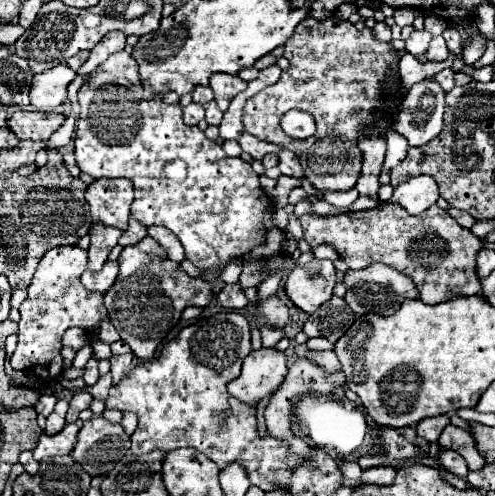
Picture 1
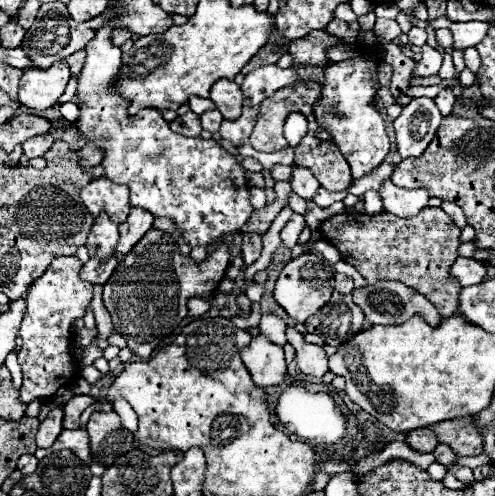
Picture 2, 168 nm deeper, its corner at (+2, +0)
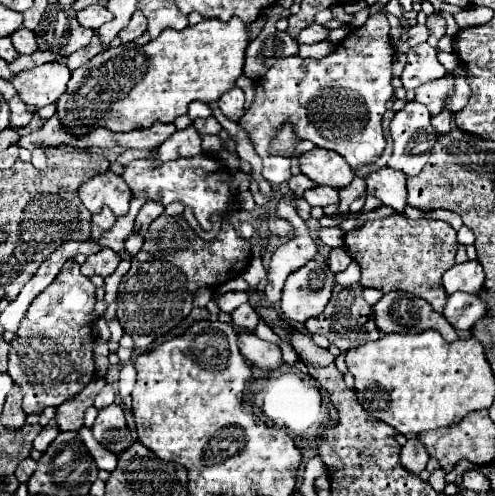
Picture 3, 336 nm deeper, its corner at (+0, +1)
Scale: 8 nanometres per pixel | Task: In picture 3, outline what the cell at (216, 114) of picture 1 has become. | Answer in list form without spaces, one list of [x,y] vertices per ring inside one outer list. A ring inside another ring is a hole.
[[[214,117],[196,119],[196,121],[194,121],[194,129],[196,129],[200,135],[218,135],[218,133],[222,131],[220,123],[218,123]]]

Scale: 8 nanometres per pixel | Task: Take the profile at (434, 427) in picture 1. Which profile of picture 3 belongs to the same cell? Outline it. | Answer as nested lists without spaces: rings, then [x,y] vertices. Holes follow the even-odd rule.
[[[416,437],[408,439],[406,445],[400,451],[400,463],[402,463],[402,467],[406,467],[414,475],[418,475],[420,471],[426,469],[428,459],[430,459],[430,455],[426,453],[426,447]]]

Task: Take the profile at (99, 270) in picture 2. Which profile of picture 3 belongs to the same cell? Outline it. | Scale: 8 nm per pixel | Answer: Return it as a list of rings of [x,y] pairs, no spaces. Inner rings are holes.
[[[102,249],[102,251],[98,251],[86,259],[86,263],[82,265],[82,275],[86,275],[86,277],[90,277],[90,275],[108,277],[114,273],[118,263],[120,263],[118,253],[114,253],[110,249]]]

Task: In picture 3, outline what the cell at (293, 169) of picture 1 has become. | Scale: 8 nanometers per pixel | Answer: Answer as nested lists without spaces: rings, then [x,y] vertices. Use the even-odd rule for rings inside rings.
[[[316,187],[316,189],[310,189],[310,191],[306,191],[304,199],[306,199],[312,207],[314,207],[314,205],[326,207],[326,205],[340,203],[338,189],[334,189],[334,187]]]

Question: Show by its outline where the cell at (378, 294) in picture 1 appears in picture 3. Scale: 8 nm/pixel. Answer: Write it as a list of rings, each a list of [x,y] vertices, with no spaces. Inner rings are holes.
[[[404,291],[386,293],[374,305],[374,315],[378,329],[384,333],[418,335],[420,331],[436,329],[448,343],[460,337],[458,331],[444,319],[444,315],[430,307],[430,303]]]

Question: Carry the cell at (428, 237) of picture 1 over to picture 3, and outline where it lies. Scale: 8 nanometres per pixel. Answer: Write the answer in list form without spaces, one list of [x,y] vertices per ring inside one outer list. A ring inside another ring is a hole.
[[[392,213],[390,217],[368,221],[360,229],[348,231],[344,235],[344,247],[362,269],[360,283],[364,287],[374,287],[382,293],[410,291],[426,299],[434,311],[442,313],[448,295],[440,279],[442,273],[454,265],[458,249],[456,231],[448,223],[430,219],[412,221],[400,213]]]

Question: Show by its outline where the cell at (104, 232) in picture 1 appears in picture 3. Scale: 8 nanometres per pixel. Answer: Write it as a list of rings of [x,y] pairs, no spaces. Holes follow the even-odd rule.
[[[102,207],[102,211],[92,217],[92,239],[98,241],[100,235],[114,225],[114,221],[116,221],[116,215],[110,211],[110,207]]]

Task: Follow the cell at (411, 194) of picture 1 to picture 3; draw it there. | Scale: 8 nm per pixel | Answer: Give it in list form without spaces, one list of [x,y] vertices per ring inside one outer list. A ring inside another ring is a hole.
[[[382,167],[366,177],[366,195],[378,197],[384,205],[394,211],[404,211],[406,207],[406,175],[390,167]]]

